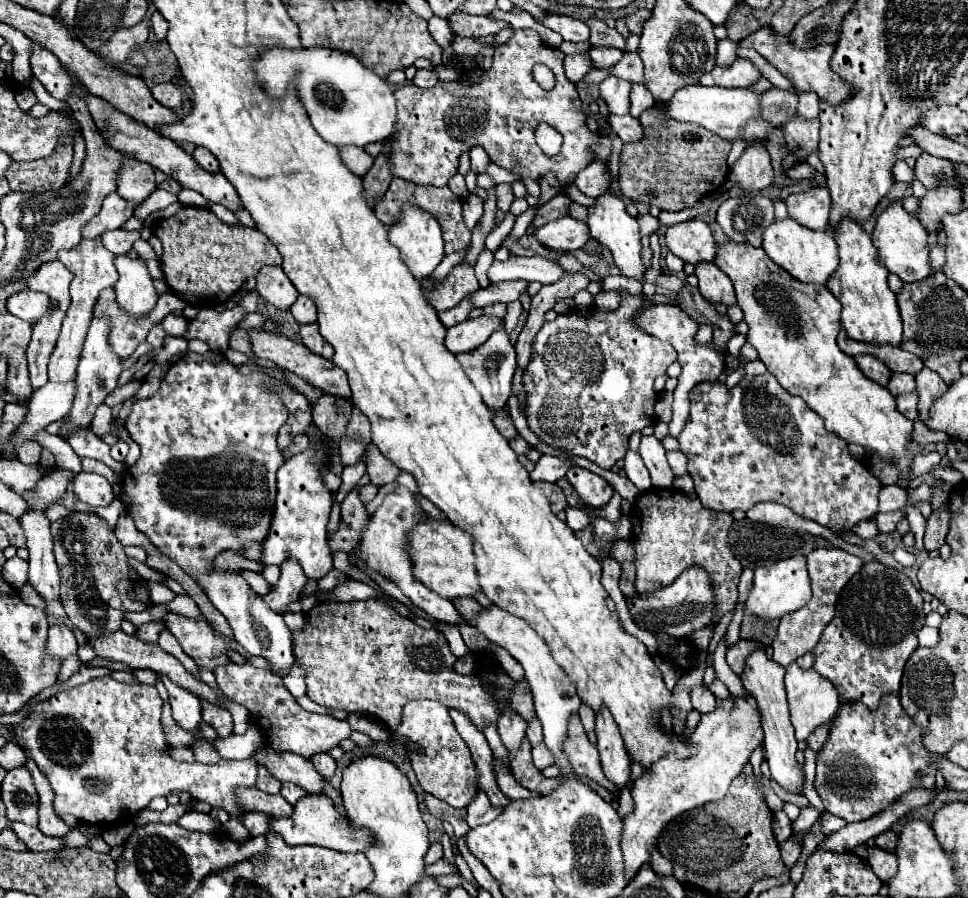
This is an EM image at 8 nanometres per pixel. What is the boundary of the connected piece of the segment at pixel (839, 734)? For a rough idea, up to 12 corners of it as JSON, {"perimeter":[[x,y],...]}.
{"perimeter":[[898,694],[842,702],[816,758],[826,812],[866,820],[936,766]]}

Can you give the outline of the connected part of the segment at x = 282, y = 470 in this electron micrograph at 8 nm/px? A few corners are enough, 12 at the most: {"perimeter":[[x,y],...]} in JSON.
{"perimeter":[[320,434],[278,468],[260,564],[334,568],[326,534],[330,456]]}

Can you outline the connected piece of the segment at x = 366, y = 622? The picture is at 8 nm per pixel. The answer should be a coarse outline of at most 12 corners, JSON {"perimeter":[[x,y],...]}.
{"perimeter":[[382,598],[318,602],[292,632],[306,696],[372,714],[500,708],[436,628]]}

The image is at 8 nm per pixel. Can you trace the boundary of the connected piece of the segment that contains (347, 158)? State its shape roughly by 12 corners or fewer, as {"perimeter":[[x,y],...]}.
{"perimeter":[[340,146],[342,162],[358,176],[372,168],[374,158],[358,146]]}

